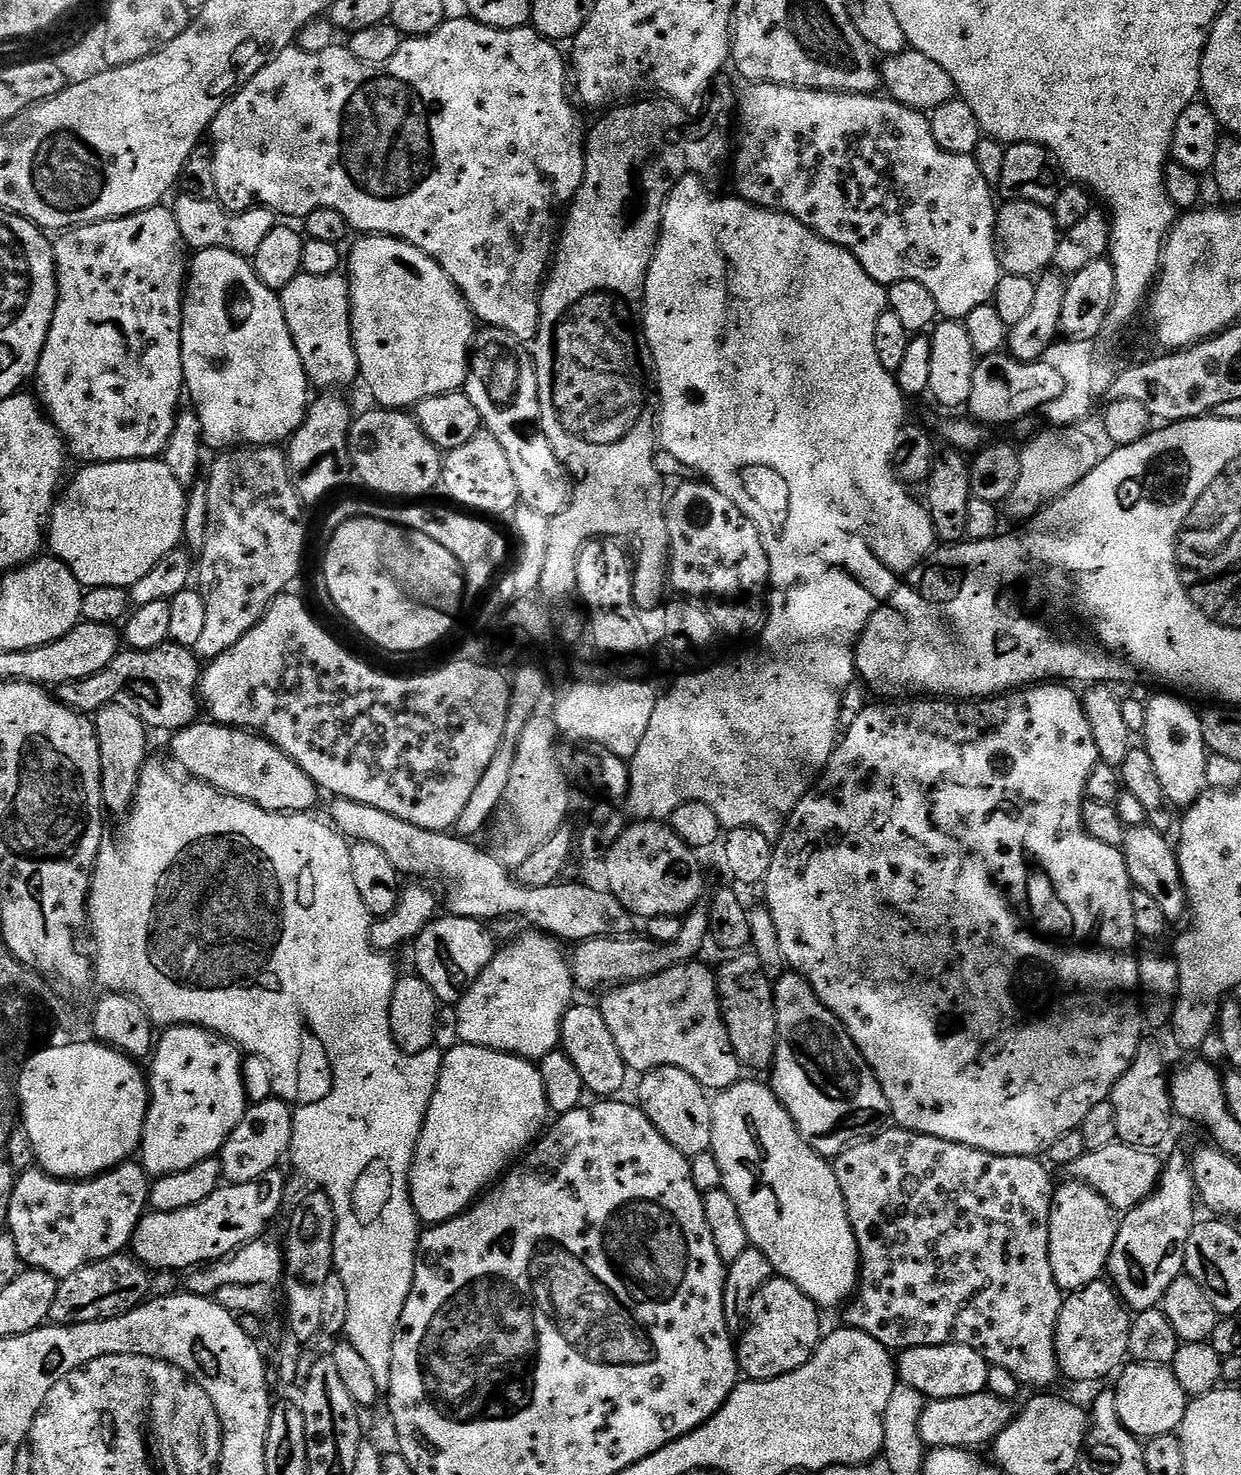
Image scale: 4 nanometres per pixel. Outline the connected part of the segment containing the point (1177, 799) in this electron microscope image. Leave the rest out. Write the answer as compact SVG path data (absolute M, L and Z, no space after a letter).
M1156 694L1147 701L1142 744L1150 754L1150 762L1154 762L1154 774L1158 774L1158 782L1162 782L1162 790L1169 805L1176 807L1177 804L1180 810L1187 810L1208 788L1206 762L1210 753L1202 738L1200 712L1192 709L1184 701L1187 699L1179 695L1164 695L1168 696Z

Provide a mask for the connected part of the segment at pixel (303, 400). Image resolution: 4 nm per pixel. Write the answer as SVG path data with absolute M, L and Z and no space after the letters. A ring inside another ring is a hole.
M201 248L191 257L190 271L186 276L184 294L184 317L182 318L182 366L184 367L184 386L187 395L192 395L191 407L200 420L200 434L205 445L215 450L232 450L237 446L280 446L291 438L304 423L310 403L310 385L308 375L302 366L302 358L298 358L298 350L294 346L294 338L286 326L284 311L280 298L272 289L256 276L255 267L245 257L221 248Z

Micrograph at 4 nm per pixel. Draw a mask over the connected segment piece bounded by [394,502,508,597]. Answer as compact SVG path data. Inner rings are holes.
M408 502L405 508L400 508L394 516L395 523L401 528L409 528L412 532L426 534L426 538L434 538L438 546L450 550L454 558L460 563L466 577L466 592L469 597L476 596L479 592L487 593L497 579L496 568L504 564L508 556L508 544L504 536L487 519L476 514L469 514L455 507L448 508L423 508L423 503Z

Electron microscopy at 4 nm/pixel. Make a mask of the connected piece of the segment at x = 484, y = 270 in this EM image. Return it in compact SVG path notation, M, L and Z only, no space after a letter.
M471 18L463 19L464 20L445 19L444 25L438 30L434 30L434 34L405 39L398 46L398 54L394 54L394 58L390 58L390 62L386 62L385 64L367 64L366 62L362 62L358 58L354 58L354 54L350 54L347 46L333 46L326 50L318 50L318 54L310 54L298 46L282 50L265 68L258 70L258 74L254 74L254 78L250 78L248 83L245 84L236 95L231 96L222 106L220 113L214 118L210 129L210 143L212 145L212 157L214 158L216 199L220 201L223 208L227 208L230 212L244 212L248 208L262 207L272 209L273 212L279 214L281 217L297 216L297 218L303 218L310 214L310 210L322 210L323 208L338 210L338 214L342 214L342 218L346 218L349 229L356 231L357 228L357 233L360 234L393 236L399 240L404 240L407 244L413 244L418 250L422 250L430 258L434 258L434 262L438 262L442 266L442 270L446 270L446 274L454 282L456 289L464 295L464 300L472 308L473 317L475 317L481 325L489 328L501 328L509 332L514 338L521 340L521 342L532 342L535 341L538 330L540 329L540 293L542 291L542 285L545 283L550 271L550 261L553 259L554 249L558 244L558 229L562 224L562 213L571 205L584 177L584 142L586 139L586 128L585 125L580 125L580 116L572 109L572 104L568 101L568 92L564 89L564 68L566 72L566 60L565 57L564 60L560 57L560 52L556 49L559 47L557 47L553 41L547 40L545 36L540 35L540 33L531 26L527 28L491 28L485 24L479 24L477 20Z

